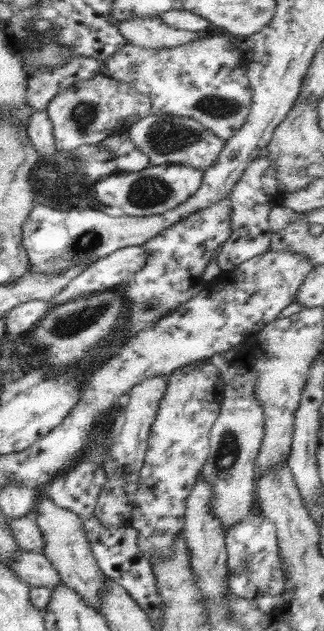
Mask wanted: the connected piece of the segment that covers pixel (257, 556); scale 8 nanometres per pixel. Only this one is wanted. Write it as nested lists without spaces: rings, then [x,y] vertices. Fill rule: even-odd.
[[[250,514],[246,519],[239,521],[226,532],[226,553],[229,571],[228,587],[230,592],[251,602],[264,595],[281,594],[286,580],[286,574],[280,568],[280,554],[276,527],[273,522],[263,515],[256,517]]]

